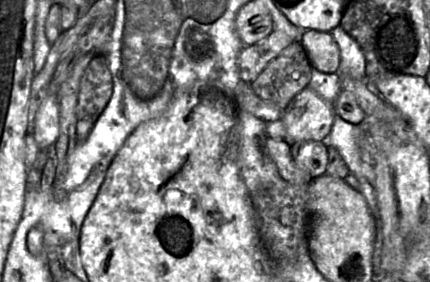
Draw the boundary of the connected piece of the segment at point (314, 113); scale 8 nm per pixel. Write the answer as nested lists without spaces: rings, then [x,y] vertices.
[[[309,87],[301,90],[283,110],[285,141],[291,146],[300,141],[326,142],[335,119],[333,104]]]

